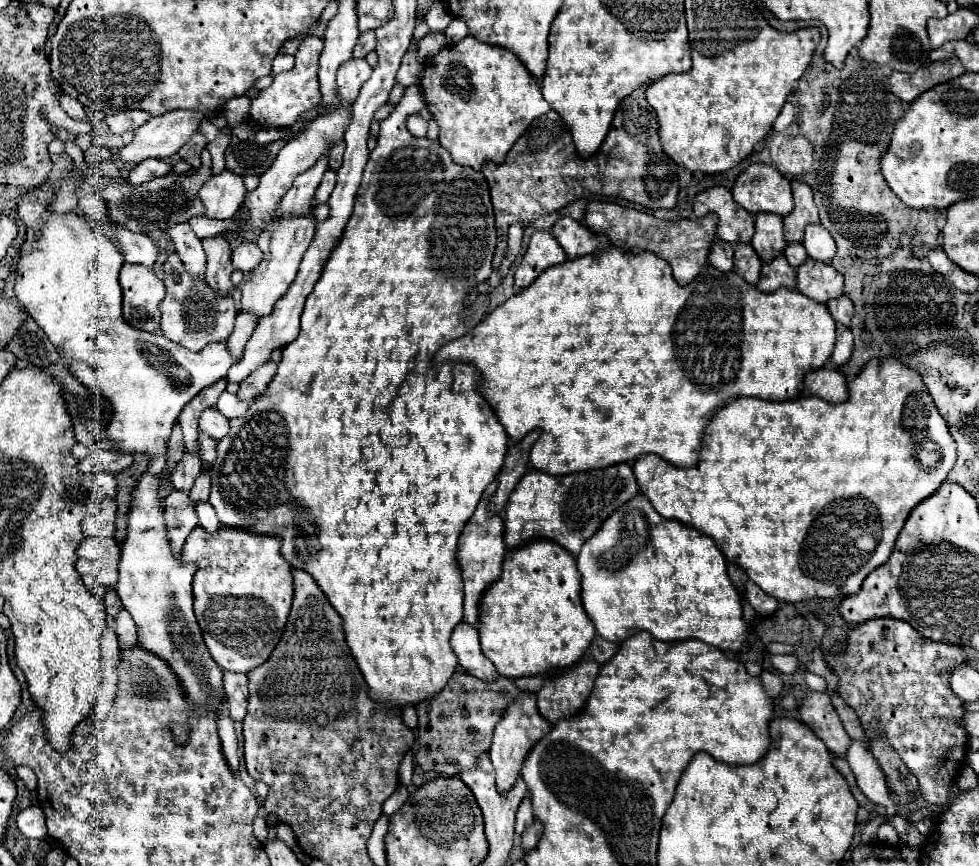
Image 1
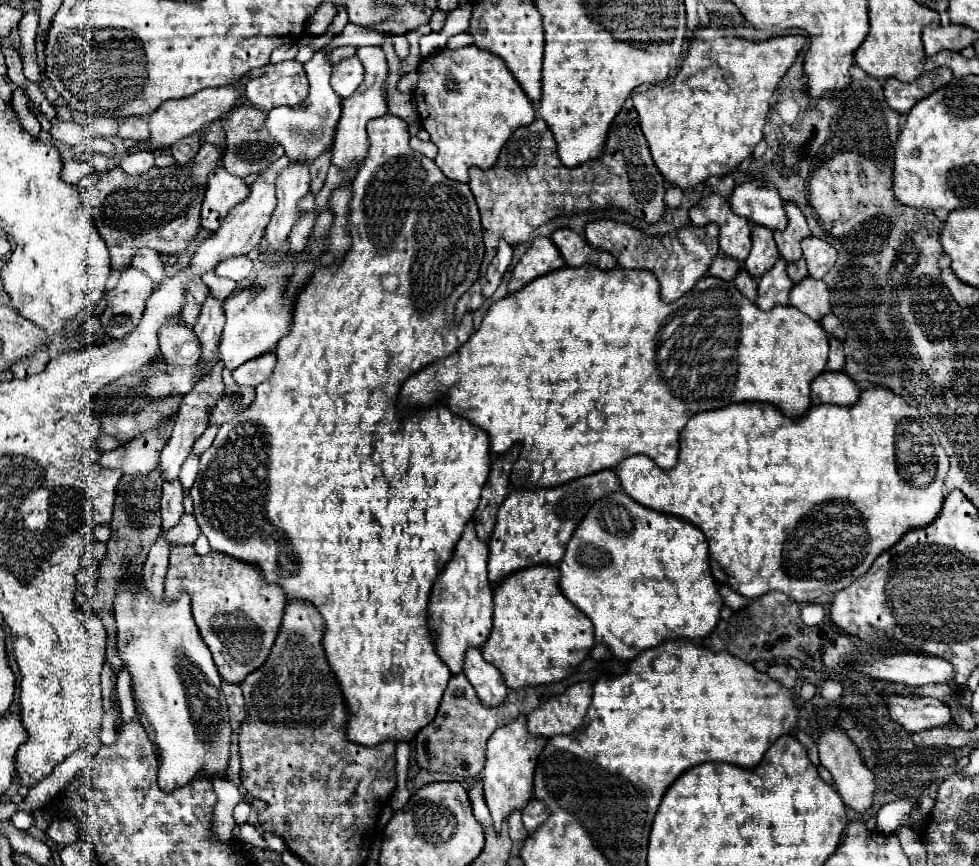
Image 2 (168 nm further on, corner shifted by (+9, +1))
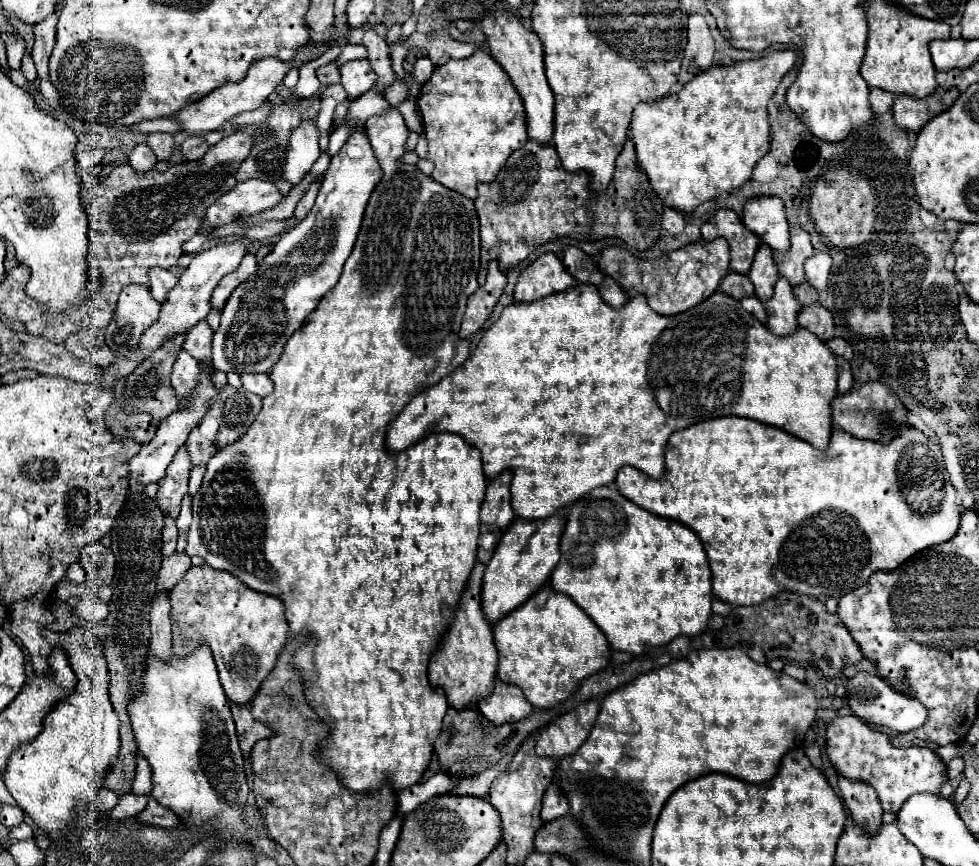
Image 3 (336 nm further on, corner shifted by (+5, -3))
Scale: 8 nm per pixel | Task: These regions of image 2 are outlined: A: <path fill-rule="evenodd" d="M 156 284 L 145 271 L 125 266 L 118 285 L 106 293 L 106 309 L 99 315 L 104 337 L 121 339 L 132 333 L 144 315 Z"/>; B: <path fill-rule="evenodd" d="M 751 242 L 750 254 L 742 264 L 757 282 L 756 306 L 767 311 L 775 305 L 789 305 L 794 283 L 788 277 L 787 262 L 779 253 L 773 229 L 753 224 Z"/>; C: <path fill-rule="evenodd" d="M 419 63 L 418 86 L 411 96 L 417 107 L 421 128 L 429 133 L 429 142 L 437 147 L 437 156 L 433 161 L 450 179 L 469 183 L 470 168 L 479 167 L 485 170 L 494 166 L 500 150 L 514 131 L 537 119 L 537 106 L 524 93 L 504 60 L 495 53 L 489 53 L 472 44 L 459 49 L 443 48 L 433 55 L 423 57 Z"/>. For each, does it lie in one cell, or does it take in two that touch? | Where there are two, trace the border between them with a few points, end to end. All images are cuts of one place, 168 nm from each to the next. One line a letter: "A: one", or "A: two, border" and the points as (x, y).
A: one
B: two, border (781, 256), (769, 268), (756, 281)
C: one

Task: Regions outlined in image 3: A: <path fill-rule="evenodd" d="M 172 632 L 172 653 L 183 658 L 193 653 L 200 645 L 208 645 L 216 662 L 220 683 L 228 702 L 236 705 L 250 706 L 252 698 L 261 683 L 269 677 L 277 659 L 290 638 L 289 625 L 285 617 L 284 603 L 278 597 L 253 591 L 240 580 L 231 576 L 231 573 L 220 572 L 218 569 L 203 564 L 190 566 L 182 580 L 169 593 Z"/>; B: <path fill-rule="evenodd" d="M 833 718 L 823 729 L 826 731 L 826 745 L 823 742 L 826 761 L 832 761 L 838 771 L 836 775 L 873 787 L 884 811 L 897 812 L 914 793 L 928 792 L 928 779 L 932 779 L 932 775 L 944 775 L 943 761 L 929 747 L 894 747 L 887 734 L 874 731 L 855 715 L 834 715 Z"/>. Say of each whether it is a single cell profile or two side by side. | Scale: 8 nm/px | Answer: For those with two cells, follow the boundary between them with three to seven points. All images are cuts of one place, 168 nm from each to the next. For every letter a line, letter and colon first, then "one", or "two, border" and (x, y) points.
A: one
B: one

